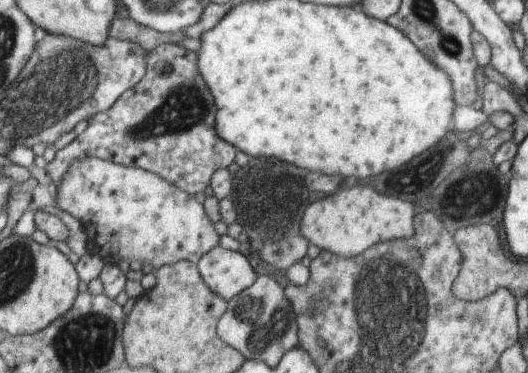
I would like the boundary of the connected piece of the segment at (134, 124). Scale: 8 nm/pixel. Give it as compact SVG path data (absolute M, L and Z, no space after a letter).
M180 44L158 45L145 56L145 75L136 85L126 89L112 108L95 114L88 127L63 149L57 150L54 159L46 166L57 188L62 175L79 158L98 157L127 167L140 167L158 174L179 189L191 195L204 191L211 184L211 178L218 169L227 169L234 162L236 147L223 141L215 131L216 105L214 97L202 78L195 52L186 50Z

